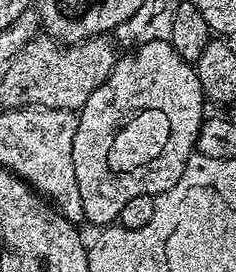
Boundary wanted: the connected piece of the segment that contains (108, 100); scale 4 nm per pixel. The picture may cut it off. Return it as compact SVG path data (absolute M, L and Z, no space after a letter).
M146 42L145 45L137 45L131 51L125 52L110 71L106 83L102 83L102 87L98 87L98 91L94 91L94 95L90 95L90 99L86 99L84 106L78 110L80 122L74 135L74 176L78 179L78 195L82 195L83 220L89 221L92 225L100 225L99 227L111 226L119 218L124 204L130 199L138 195L156 197L174 187L174 183L182 179L182 171L186 171L186 162L194 155L200 124L206 116L204 105L206 106L206 98L202 91L202 83L198 83L193 62L182 59L182 55L178 55L178 51L174 51L169 42Z

